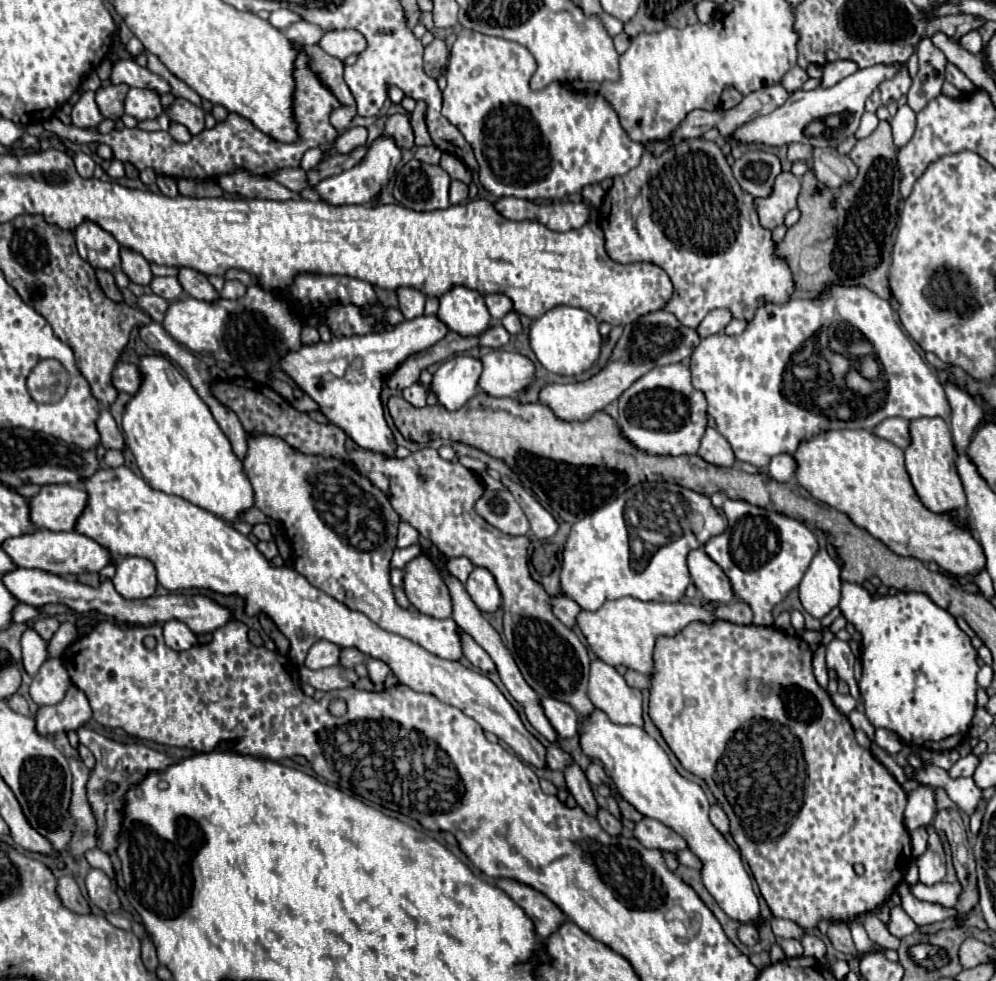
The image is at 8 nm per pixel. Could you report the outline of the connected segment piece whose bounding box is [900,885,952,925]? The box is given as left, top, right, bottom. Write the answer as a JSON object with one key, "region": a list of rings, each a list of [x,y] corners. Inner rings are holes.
{"region":[[[908,885],[900,887],[900,897],[902,897],[902,909],[914,919],[916,925],[930,925],[930,923],[944,921],[944,919],[952,917],[952,907],[920,901],[908,891]]]}

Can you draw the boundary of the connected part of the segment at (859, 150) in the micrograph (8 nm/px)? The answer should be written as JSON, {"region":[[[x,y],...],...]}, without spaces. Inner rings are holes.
{"region":[[[880,121],[872,135],[858,139],[850,157],[858,165],[858,177],[850,187],[832,191],[818,183],[812,169],[802,177],[802,189],[798,195],[798,209],[802,211],[802,217],[796,225],[788,227],[784,239],[776,243],[774,253],[790,267],[796,291],[820,293],[830,283],[838,281],[838,285],[866,285],[878,297],[888,299],[890,291],[886,273],[892,253],[890,231],[894,223],[898,223],[900,199],[898,163],[890,123]],[[834,197],[838,199],[836,209],[830,207]]]}

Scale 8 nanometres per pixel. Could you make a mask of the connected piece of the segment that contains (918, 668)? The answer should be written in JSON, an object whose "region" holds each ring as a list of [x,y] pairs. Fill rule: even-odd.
{"region":[[[842,583],[842,599],[840,599],[838,607],[842,609],[842,615],[862,635],[862,651],[860,651],[862,679],[858,681],[858,685],[860,685],[860,693],[862,693],[862,699],[864,699],[864,713],[866,713],[868,721],[874,727],[882,727],[882,729],[894,731],[908,747],[930,747],[932,751],[956,747],[968,735],[968,729],[970,729],[970,723],[972,723],[972,717],[974,717],[974,711],[976,711],[976,689],[978,689],[976,675],[978,675],[978,669],[980,669],[978,667],[978,651],[972,647],[970,637],[956,625],[956,619],[946,609],[938,607],[926,593],[914,593],[914,591],[904,593],[904,591],[898,591],[896,595],[872,597],[862,585],[854,585],[854,583]]]}

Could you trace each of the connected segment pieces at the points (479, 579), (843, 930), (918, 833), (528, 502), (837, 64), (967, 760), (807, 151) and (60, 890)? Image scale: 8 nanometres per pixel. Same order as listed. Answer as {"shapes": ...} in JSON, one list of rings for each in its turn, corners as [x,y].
{"shapes":[[[[474,567],[474,571],[470,573],[464,587],[466,587],[470,599],[476,603],[476,607],[482,611],[492,613],[502,603],[502,595],[500,595],[494,575],[484,567]]],[[[834,921],[834,923],[830,925],[830,929],[828,929],[828,937],[830,937],[832,947],[834,947],[836,951],[842,951],[842,953],[846,953],[846,955],[854,955],[854,953],[856,953],[856,947],[854,947],[854,941],[852,941],[852,937],[850,937],[848,925]]],[[[926,829],[912,831],[912,851],[914,851],[914,857],[918,857],[918,855],[922,855],[926,851],[926,839],[928,839]]],[[[502,477],[502,483],[514,495],[514,499],[520,503],[520,507],[524,509],[524,515],[528,517],[530,529],[534,531],[534,535],[538,539],[548,539],[548,537],[552,537],[558,531],[556,519],[530,493],[526,493],[520,485],[516,485],[508,477]]],[[[834,61],[824,65],[824,75],[822,75],[822,85],[824,87],[832,87],[838,81],[842,81],[844,77],[852,75],[858,71],[858,65],[854,61]]],[[[970,753],[970,755],[958,759],[948,773],[950,773],[952,777],[972,777],[974,771],[976,771],[976,767],[978,767],[978,763],[980,763],[978,757],[976,757],[974,753]]],[[[792,143],[788,145],[788,161],[798,161],[798,159],[804,159],[808,165],[812,163],[812,147],[808,145],[800,145],[800,143]]],[[[62,875],[58,879],[58,885],[56,885],[56,893],[62,901],[62,905],[74,913],[90,913],[90,907],[88,907],[88,901],[82,897],[76,881],[70,877],[70,875]]]]}

